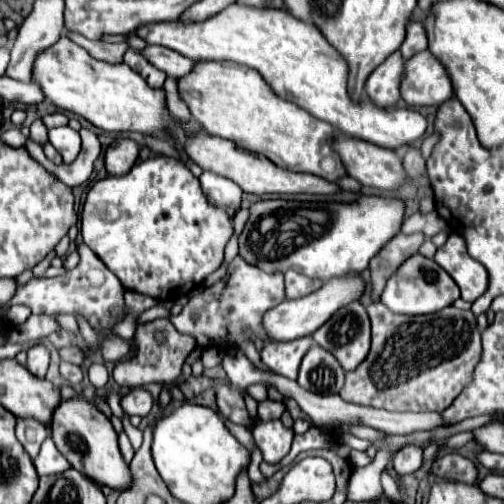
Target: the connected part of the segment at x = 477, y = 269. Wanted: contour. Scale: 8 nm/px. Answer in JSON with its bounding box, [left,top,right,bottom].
[435,233,489,303]

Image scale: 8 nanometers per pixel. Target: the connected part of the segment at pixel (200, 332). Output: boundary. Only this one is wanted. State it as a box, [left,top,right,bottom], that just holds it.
[169,257,283,349]

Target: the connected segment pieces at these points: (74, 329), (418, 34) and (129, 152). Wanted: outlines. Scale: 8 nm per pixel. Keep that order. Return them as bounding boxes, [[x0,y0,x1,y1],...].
[[57,315,79,334],[401,21,427,59],[105,139,139,175]]

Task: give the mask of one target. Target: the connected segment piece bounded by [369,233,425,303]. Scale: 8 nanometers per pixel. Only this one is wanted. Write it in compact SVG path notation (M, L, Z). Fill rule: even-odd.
M397 233L369 263L369 271L371 271L371 301L377 303L381 301L381 293L383 287L387 283L387 279L397 271L397 265L401 265L401 261L405 261L409 255L417 253L417 249L421 247L421 243L425 241L425 237L421 233L415 235L403 235Z

